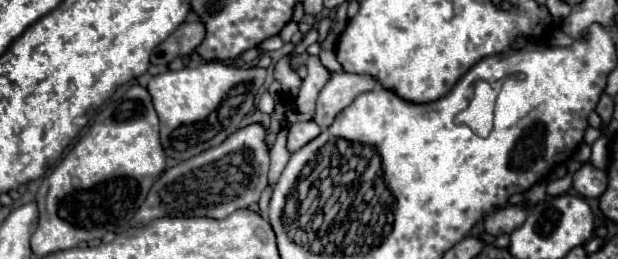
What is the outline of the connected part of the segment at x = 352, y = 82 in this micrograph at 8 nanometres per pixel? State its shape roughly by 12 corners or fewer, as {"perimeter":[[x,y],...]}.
{"perimeter":[[331,74],[319,92],[313,122],[329,128],[359,94],[377,86],[371,76]]}

